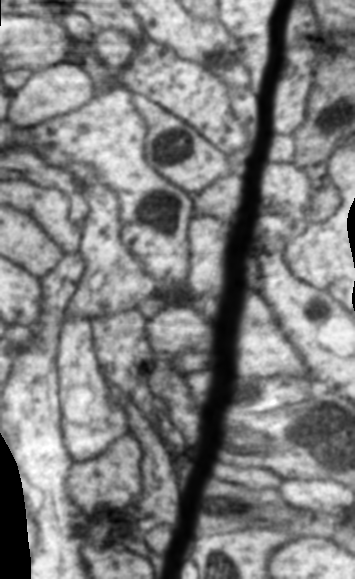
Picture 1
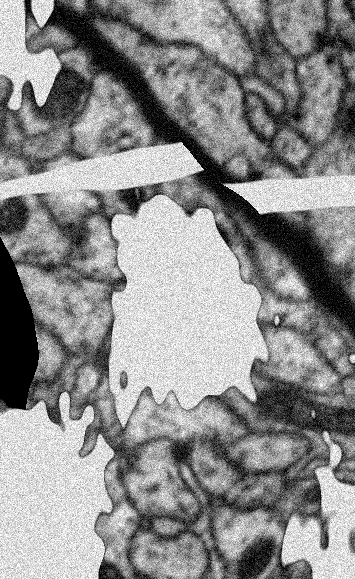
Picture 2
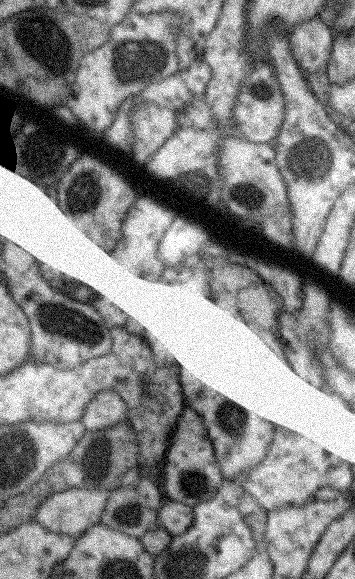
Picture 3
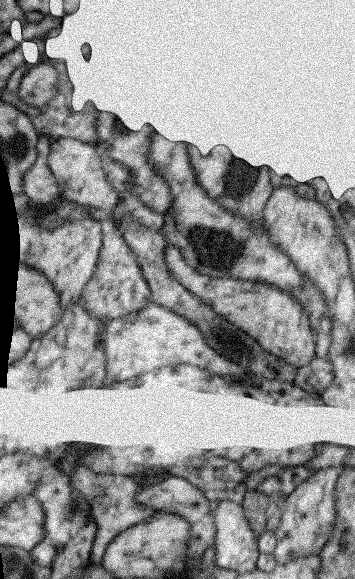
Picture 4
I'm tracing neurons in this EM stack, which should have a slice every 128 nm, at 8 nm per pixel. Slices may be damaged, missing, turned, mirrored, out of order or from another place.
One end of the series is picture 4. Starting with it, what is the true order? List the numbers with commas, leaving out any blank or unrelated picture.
4, 2, 1, 3

